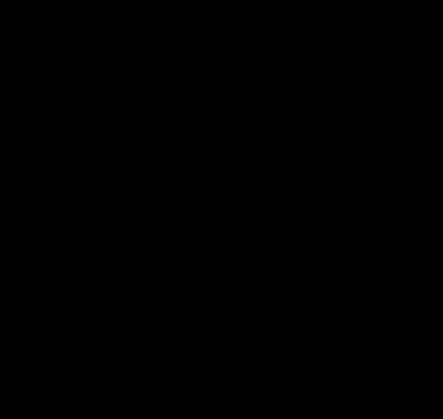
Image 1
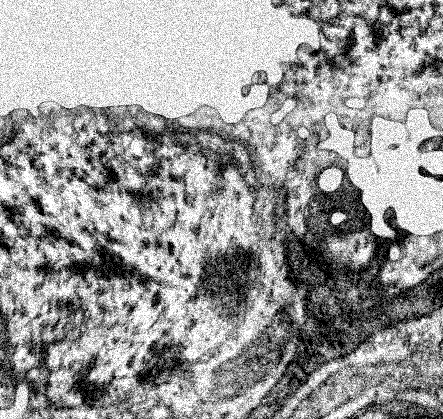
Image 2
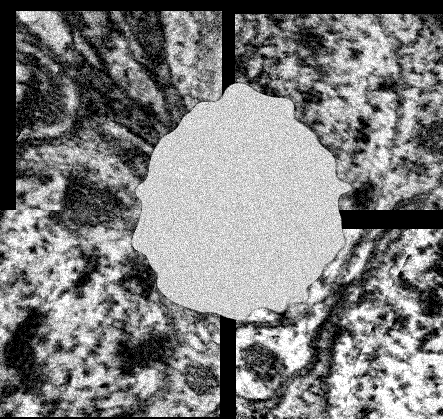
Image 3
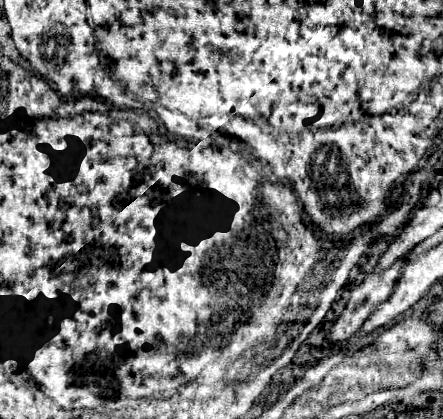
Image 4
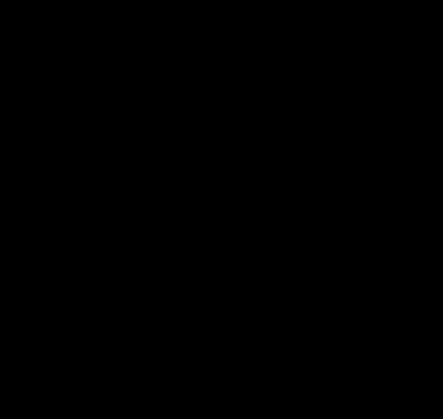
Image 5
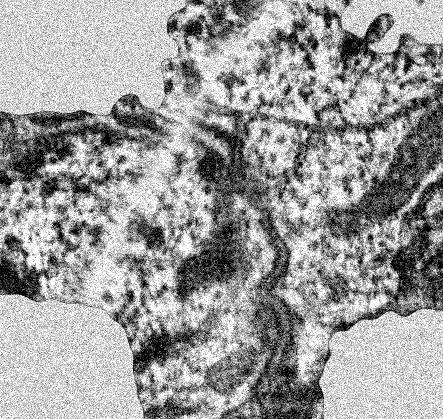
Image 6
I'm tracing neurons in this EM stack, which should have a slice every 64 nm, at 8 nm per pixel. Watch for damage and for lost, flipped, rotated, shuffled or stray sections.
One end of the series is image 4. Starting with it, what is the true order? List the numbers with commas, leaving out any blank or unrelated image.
4, 3, 2, 6

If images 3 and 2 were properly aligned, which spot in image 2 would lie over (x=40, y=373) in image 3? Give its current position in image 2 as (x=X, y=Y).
(x=79, y=283)

